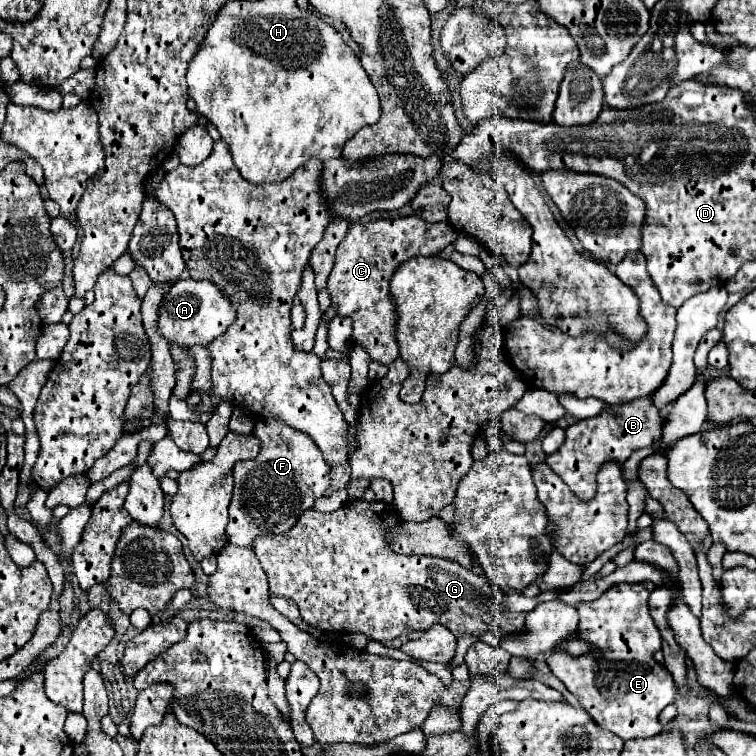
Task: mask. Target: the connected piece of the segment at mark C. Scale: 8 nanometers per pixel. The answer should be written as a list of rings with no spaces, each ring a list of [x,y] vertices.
[[[405,216],[397,220],[371,220],[367,224],[351,224],[347,236],[337,248],[337,260],[329,276],[327,288],[339,316],[353,320],[353,344],[369,350],[371,358],[381,364],[391,364],[399,358],[395,338],[395,302],[389,292],[393,272],[409,258],[435,256],[457,240],[457,232],[449,222],[429,224],[419,216]]]

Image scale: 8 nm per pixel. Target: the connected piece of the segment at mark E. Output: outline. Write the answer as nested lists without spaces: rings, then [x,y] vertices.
[[[649,580],[639,584],[619,584],[609,588],[599,600],[579,604],[577,610],[579,610],[581,622],[575,636],[595,644],[597,652],[571,658],[565,652],[561,652],[561,648],[557,648],[557,650],[551,650],[551,656],[547,660],[551,672],[567,686],[567,690],[591,714],[595,724],[605,730],[611,730],[623,740],[657,736],[663,730],[663,726],[659,724],[659,712],[677,698],[677,688],[673,678],[669,678],[669,672],[665,670],[665,666],[653,660],[653,652],[661,650],[661,634],[653,624],[653,618],[649,616],[649,606],[647,606],[647,598],[653,590],[655,590],[655,584]]]

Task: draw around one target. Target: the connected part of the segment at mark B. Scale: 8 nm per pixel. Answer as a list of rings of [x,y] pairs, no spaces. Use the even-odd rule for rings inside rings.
[[[651,396],[633,400],[629,404],[611,406],[609,412],[603,412],[595,418],[579,420],[569,426],[565,430],[565,442],[555,454],[547,456],[547,464],[555,474],[561,476],[561,480],[571,488],[573,494],[577,494],[581,500],[591,500],[597,492],[595,474],[599,472],[601,464],[607,460],[617,460],[619,464],[623,464],[637,448],[661,442],[661,428],[663,424],[659,418],[659,410],[653,406]]]

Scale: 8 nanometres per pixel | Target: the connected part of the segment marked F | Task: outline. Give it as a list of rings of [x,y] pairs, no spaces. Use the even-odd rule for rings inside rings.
[[[279,418],[257,420],[255,436],[261,442],[257,458],[237,462],[233,468],[235,488],[229,504],[229,524],[227,538],[237,546],[253,546],[257,536],[283,534],[295,526],[297,518],[313,506],[313,500],[323,496],[329,488],[329,466],[315,446],[315,442],[291,430]]]

